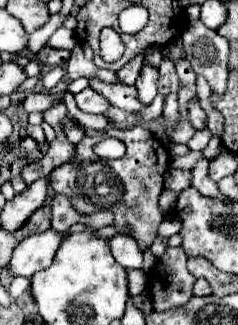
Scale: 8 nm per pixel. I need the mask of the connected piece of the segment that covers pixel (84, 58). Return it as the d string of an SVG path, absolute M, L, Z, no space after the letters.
M78 43L78 47L72 49L72 55L66 65L69 79L78 77L100 77L106 83L118 83L118 75L114 71L98 69L92 59L92 49L86 43Z

